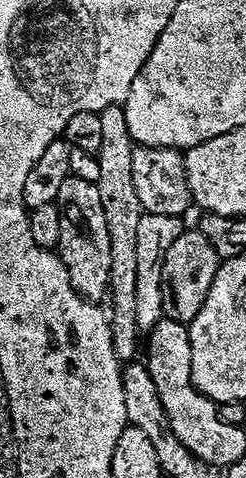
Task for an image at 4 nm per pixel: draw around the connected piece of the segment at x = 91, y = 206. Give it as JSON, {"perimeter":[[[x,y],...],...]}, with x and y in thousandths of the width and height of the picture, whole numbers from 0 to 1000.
{"perimeter":[[[289,370],[248,391],[236,431],[256,431],[256,458],[289,475],[337,475],[337,483],[256,483],[240,492],[232,531],[256,544],[305,609],[341,626],[402,638],[451,615],[451,565],[459,563],[459,513],[427,462],[427,429],[411,429],[411,404],[382,381]]]}

